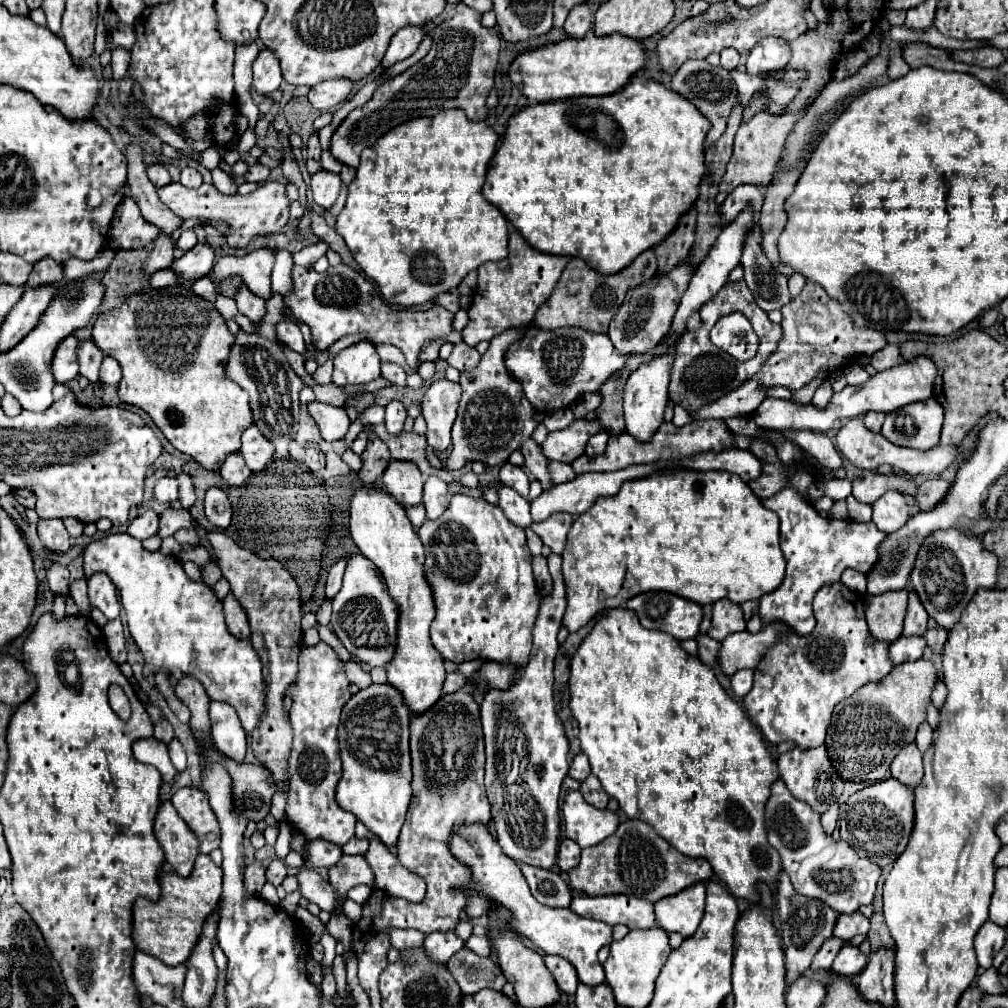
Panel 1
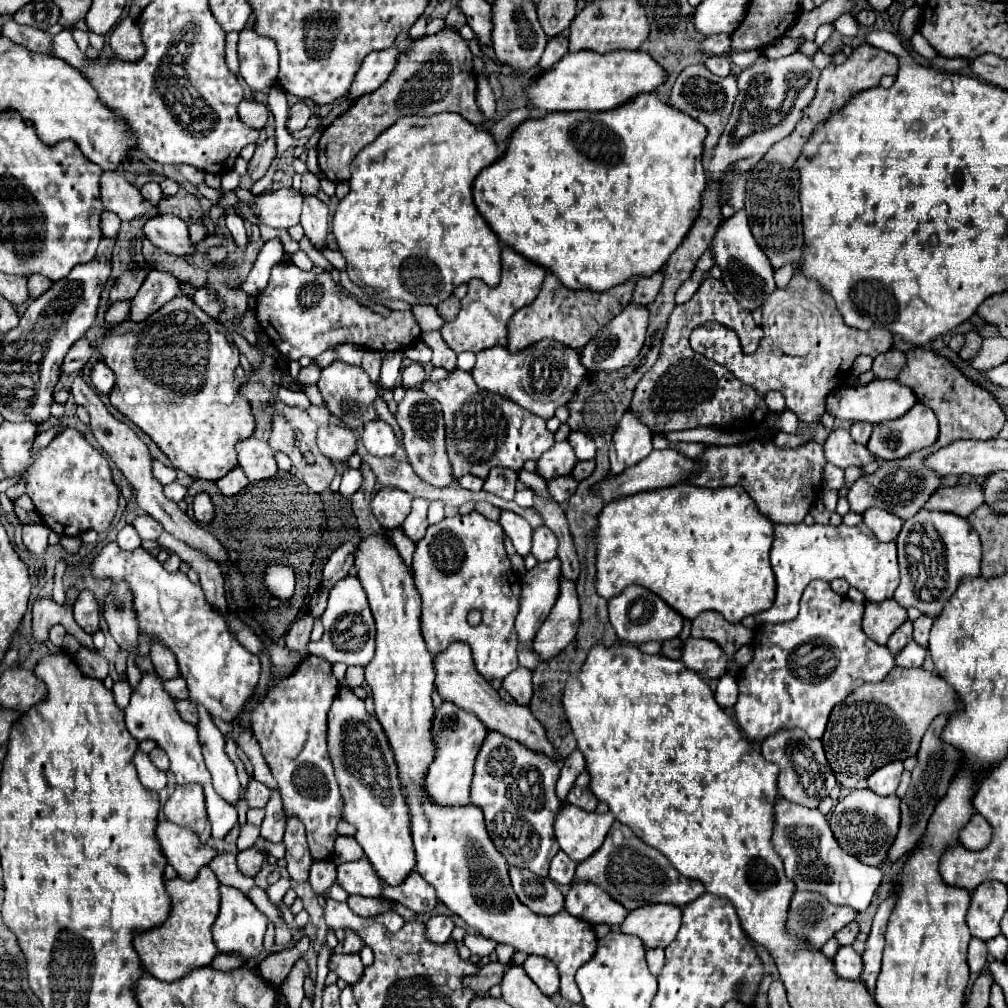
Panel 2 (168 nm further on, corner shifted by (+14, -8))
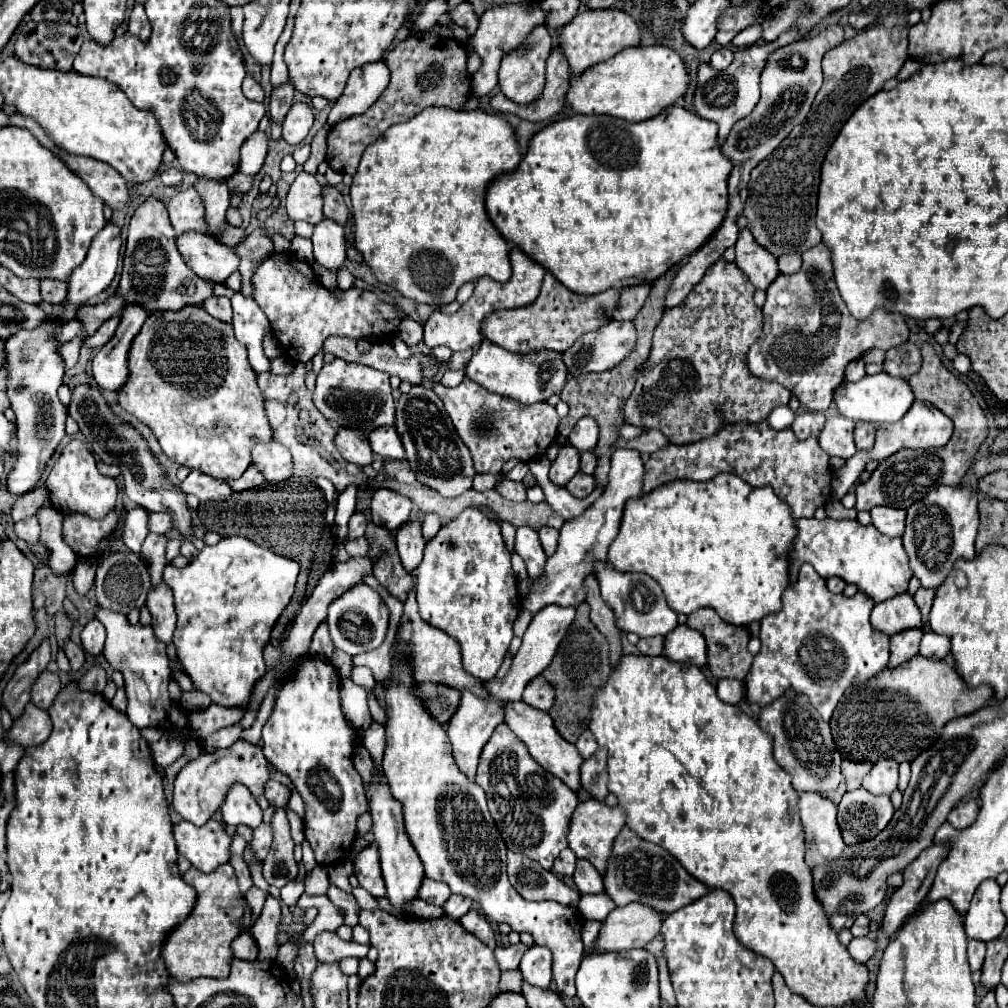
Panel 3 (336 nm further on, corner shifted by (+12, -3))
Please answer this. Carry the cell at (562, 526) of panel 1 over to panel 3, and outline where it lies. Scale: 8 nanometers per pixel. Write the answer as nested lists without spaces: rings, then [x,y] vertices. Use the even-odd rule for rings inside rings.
[[[542,527],[540,531],[540,541],[542,541],[542,547],[544,547],[544,553],[550,557],[556,553],[556,545],[558,545],[558,531],[556,529],[550,529],[550,527]]]

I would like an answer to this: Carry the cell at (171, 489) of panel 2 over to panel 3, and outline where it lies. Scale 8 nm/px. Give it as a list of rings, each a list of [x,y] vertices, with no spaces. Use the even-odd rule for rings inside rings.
[[[192,471],[180,489],[184,493],[196,495],[200,501],[228,501],[228,497],[234,493],[226,481],[214,479],[202,471]]]

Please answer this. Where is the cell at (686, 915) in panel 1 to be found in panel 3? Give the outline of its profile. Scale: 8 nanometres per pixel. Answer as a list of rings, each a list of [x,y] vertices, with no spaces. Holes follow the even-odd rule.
[[[630,903],[616,907],[602,921],[600,935],[594,943],[594,951],[624,951],[634,947],[646,947],[656,937],[662,925],[662,915],[646,905]]]

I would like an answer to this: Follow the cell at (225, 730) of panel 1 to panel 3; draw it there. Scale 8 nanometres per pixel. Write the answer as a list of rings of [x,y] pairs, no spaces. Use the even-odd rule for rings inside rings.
[[[234,785],[222,805],[222,815],[228,825],[248,825],[256,829],[262,823],[262,809],[244,785]]]

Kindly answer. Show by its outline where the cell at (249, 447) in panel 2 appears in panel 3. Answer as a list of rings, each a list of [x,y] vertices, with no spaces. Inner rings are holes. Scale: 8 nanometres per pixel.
[[[278,441],[254,445],[252,457],[254,457],[254,465],[262,471],[266,481],[280,483],[292,477],[292,455]]]

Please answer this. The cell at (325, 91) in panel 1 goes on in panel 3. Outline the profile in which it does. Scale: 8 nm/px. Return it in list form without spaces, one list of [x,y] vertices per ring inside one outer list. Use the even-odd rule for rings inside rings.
[[[294,103],[284,117],[284,125],[282,125],[284,141],[290,145],[302,143],[310,131],[312,123],[314,123],[312,107],[306,103]]]

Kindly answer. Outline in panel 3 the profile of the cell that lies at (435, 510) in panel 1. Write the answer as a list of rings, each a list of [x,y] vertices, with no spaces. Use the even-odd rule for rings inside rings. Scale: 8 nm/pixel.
[[[412,521],[412,523],[406,523],[404,527],[400,527],[398,535],[396,535],[400,561],[408,573],[412,573],[422,561],[422,553],[424,553],[426,543],[422,539],[420,529],[422,529],[422,525],[418,521]]]

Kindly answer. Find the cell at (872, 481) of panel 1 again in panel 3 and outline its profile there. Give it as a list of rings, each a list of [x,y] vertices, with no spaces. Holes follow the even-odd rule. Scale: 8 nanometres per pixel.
[[[924,343],[922,347],[922,369],[914,377],[910,377],[910,387],[916,395],[916,399],[924,399],[938,407],[944,415],[948,415],[956,429],[952,439],[944,447],[936,449],[902,449],[888,459],[880,461],[876,471],[866,483],[860,483],[856,487],[856,509],[858,511],[870,511],[872,507],[878,505],[888,505],[888,507],[898,507],[898,509],[908,509],[914,501],[920,501],[928,491],[938,489],[940,485],[960,485],[962,477],[966,475],[968,467],[972,465],[978,445],[986,439],[986,415],[976,403],[974,395],[962,383],[958,377],[954,377],[940,361],[936,355],[934,347],[930,343]]]

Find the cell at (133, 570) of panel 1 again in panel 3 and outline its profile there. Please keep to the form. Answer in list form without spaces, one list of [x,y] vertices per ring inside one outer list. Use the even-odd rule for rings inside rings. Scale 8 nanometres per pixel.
[[[228,537],[214,547],[206,545],[198,553],[198,557],[182,569],[166,565],[164,581],[172,587],[176,603],[176,655],[182,661],[194,687],[208,693],[212,703],[222,707],[246,709],[246,701],[250,701],[250,689],[254,689],[254,681],[258,681],[258,677],[266,673],[262,653],[270,641],[272,627],[294,595],[296,577],[296,561],[280,557],[270,549],[258,547],[246,537]]]

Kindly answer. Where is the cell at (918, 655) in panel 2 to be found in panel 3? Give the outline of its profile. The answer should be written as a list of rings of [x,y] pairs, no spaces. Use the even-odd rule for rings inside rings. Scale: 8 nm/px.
[[[924,631],[922,643],[920,643],[920,655],[930,657],[930,659],[944,659],[950,653],[950,639],[934,633],[934,631]]]

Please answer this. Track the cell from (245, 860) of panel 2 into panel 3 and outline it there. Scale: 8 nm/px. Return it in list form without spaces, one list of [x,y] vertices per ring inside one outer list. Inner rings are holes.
[[[262,823],[260,827],[254,829],[254,839],[252,839],[252,849],[254,853],[264,859],[266,853],[270,851],[270,845],[272,845],[272,839],[274,839],[274,833],[272,833],[272,825],[268,823]]]

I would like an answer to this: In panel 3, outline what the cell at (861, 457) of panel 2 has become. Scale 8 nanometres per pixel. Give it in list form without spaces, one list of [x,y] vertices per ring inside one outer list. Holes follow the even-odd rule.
[[[842,415],[828,417],[822,433],[818,435],[818,443],[828,455],[848,459],[856,453],[852,431],[854,431],[854,421]]]

